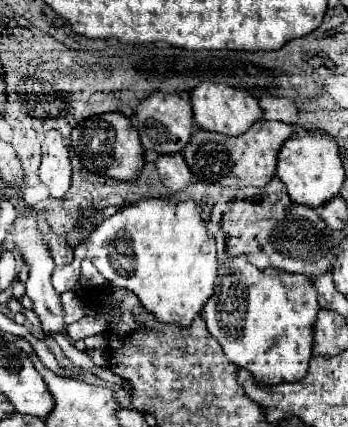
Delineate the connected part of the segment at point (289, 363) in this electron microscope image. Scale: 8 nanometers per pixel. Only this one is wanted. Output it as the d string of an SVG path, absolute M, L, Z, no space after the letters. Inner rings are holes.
M234 257L234 261L226 261L218 269L214 297L204 307L204 321L208 325L208 331L214 335L214 339L222 345L224 355L236 365L262 383L262 385L278 385L282 381L296 383L300 381L306 371L308 363L312 359L312 345L314 345L314 325L318 319L318 297L312 281L304 275L284 273L278 269L254 269L246 257Z

